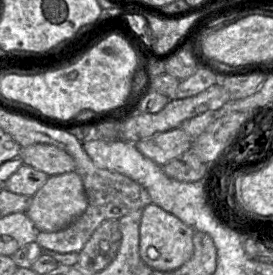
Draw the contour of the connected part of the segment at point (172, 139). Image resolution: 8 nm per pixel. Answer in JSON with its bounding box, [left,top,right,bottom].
[136,128,193,166]

